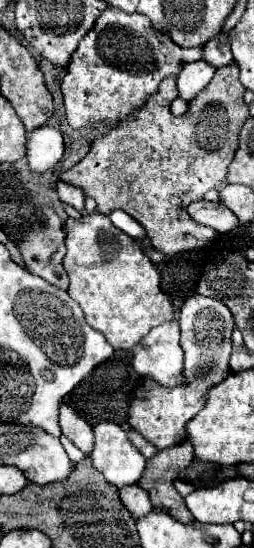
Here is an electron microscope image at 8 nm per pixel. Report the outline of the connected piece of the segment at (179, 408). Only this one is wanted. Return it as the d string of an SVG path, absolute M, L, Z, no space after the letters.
M197 293L193 294L191 298L185 300L179 312L179 326L181 326L181 348L185 352L181 370L183 382L165 388L151 378L143 378L133 388L127 410L127 424L131 426L131 430L141 434L157 450L165 450L185 442L187 438L185 424L205 406L207 392L219 382L223 382L231 372L229 356L233 350L231 334L235 322L229 308L223 302L215 298L197 296Z

